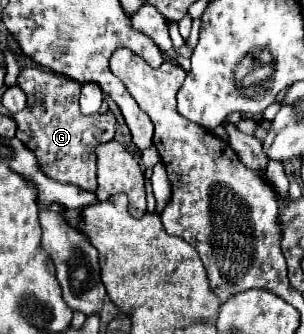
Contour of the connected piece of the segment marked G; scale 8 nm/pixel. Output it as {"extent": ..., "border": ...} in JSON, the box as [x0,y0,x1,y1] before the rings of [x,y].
{"extent":[17,67,115,191],"border":[[[25,67],[17,77],[17,85],[27,95],[27,107],[17,113],[17,139],[23,141],[39,159],[43,173],[59,183],[71,183],[85,191],[95,191],[95,147],[99,143],[111,141],[115,137],[115,117],[113,113],[81,115],[79,93],[81,85],[69,81],[61,75],[47,73],[39,67]]]}

